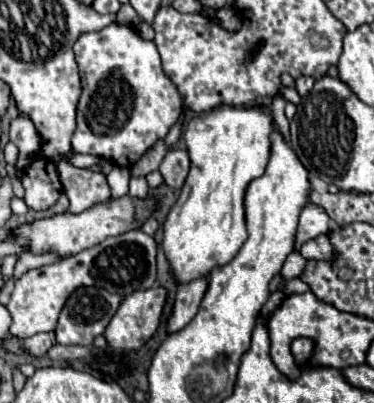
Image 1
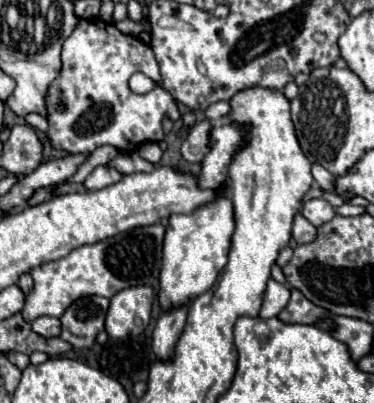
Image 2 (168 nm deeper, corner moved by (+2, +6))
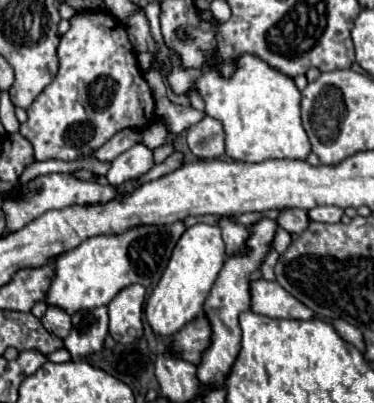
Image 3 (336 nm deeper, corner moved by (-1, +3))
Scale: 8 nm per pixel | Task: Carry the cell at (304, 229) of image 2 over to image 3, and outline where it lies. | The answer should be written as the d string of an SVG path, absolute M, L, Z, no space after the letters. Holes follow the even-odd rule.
M283 209L277 217L277 225L283 227L289 233L303 233L309 225L307 211L295 211L295 209Z

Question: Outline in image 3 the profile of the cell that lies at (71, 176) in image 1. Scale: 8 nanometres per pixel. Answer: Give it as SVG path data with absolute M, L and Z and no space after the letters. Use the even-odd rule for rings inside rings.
M137 143L135 147L127 149L123 155L119 155L107 173L107 181L111 185L119 185L129 179L137 179L143 173L147 173L155 165L153 151L145 147L143 143Z

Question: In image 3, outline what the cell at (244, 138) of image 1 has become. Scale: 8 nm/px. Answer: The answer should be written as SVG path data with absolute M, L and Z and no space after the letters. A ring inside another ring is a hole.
M197 223L189 227L173 249L167 269L163 271L157 287L145 305L145 317L157 337L169 339L189 321L193 321L205 305L205 299L225 263L225 243L221 239L221 229L217 225Z

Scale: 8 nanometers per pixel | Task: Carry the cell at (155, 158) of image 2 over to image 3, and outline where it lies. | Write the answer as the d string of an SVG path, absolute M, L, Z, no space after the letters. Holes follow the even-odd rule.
M153 121L145 131L143 131L143 145L147 145L149 149L157 149L159 145L165 143L167 137L167 129L161 121Z

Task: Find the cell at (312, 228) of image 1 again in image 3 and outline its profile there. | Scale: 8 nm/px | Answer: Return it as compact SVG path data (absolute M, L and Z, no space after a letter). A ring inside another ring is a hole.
M313 207L309 211L311 221L321 221L321 223L339 223L343 217L343 211L339 207Z

